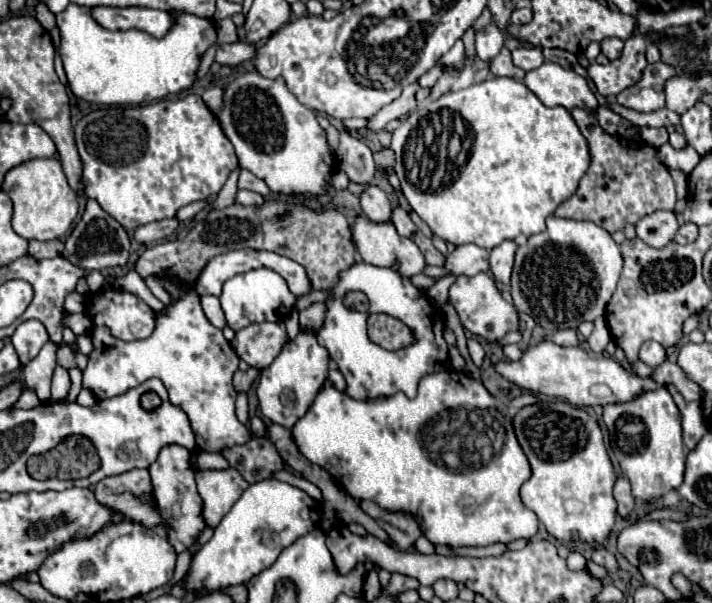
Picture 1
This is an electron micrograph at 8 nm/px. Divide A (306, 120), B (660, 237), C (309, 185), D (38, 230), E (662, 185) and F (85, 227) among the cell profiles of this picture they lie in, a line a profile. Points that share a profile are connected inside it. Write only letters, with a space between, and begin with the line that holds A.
A C
B
D
E
F

